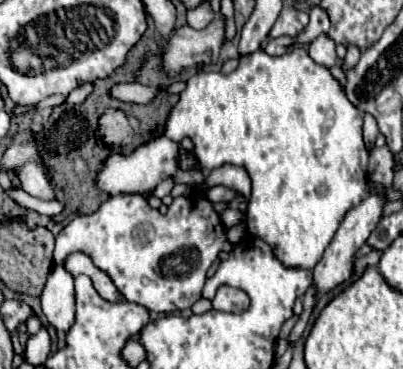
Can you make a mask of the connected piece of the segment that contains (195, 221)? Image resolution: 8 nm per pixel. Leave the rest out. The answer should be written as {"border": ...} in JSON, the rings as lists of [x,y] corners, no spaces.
{"border":[[[111,196],[97,212],[75,216],[57,234],[53,259],[63,265],[69,254],[85,252],[111,276],[127,302],[171,314],[191,308],[201,298],[205,274],[223,248],[231,250],[231,244],[207,198],[175,198],[167,214],[161,214],[143,196]]]}

